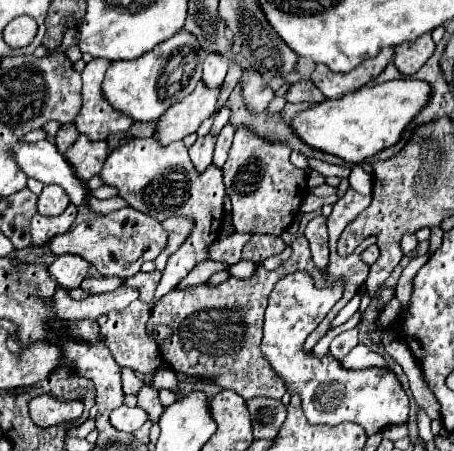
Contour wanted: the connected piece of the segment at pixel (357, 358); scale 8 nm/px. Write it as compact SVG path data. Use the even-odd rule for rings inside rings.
M355 346L345 358L339 360L339 364L347 370L363 370L363 368L389 368L389 362L385 360L385 356L373 352L369 346Z

